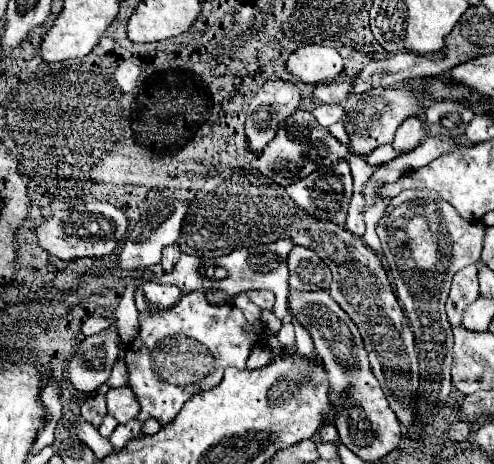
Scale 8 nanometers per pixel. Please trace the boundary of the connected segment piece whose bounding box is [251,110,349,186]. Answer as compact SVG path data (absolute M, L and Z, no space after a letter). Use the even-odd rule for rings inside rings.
M297 110L289 120L279 126L275 140L257 158L253 158L251 166L267 174L279 186L289 186L291 182L315 172L315 168L339 164L339 160L345 160L347 154L349 148L343 146L335 136L331 136L327 128L315 124L315 116L311 116L311 112Z

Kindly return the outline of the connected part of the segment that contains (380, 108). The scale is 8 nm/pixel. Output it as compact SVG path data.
M411 86L375 88L375 92L351 94L343 102L343 110L345 110L343 124L351 138L353 150L367 156L377 146L391 144L399 124L403 124L403 120L407 120L411 116L417 116L423 110L423 92L415 92L415 88L411 88Z

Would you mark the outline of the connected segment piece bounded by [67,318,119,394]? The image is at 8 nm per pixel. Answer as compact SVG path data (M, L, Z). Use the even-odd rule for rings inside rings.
M111 318L111 326L95 336L89 336L81 342L73 360L69 362L69 380L73 386L89 394L107 382L113 364L119 356L119 332L115 318Z

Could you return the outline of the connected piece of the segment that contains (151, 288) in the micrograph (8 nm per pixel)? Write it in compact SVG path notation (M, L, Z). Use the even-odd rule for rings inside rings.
M147 282L143 286L143 292L145 292L145 298L151 302L151 304L157 304L157 306L163 306L163 308L171 308L179 302L181 298L181 290L175 288L175 284L159 284L159 282Z

